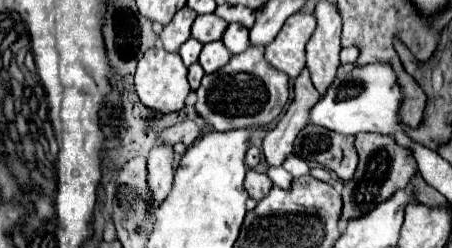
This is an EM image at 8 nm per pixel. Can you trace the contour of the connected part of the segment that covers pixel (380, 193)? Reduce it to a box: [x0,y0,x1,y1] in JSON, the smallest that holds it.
[341,134,417,222]

